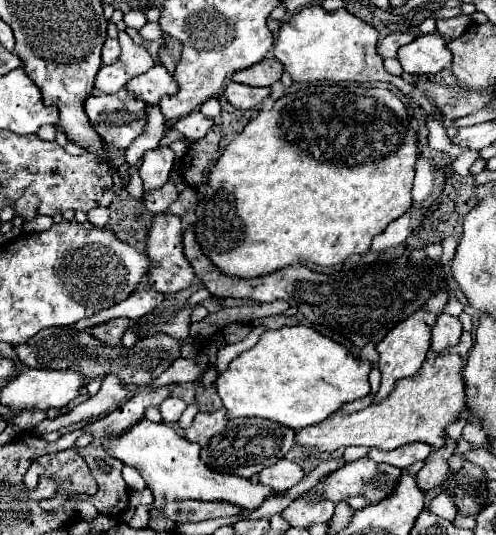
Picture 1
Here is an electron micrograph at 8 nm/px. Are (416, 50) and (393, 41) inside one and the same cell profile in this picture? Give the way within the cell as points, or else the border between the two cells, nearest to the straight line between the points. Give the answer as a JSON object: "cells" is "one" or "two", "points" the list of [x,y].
{"cells":"two","points":[[396,58],[397,51],[403,45],[406,45],[407,43],[414,41],[419,36],[419,33]]}

